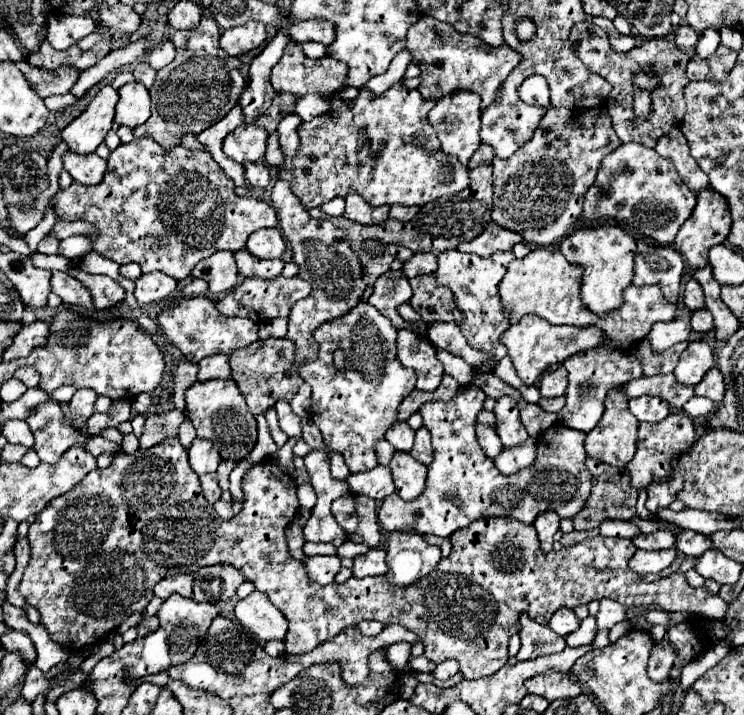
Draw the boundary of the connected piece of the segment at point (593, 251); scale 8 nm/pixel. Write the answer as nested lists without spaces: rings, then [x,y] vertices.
[[[600,226],[600,228],[580,228],[572,236],[560,242],[560,252],[570,260],[570,264],[582,268],[580,300],[596,316],[608,316],[618,312],[624,304],[624,290],[632,284],[634,278],[634,254],[636,242],[618,226]]]

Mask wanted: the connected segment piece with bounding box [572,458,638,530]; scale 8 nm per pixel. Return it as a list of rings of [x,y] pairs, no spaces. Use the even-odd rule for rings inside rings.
[[[586,458],[586,468],[592,472],[592,496],[588,498],[588,508],[584,508],[584,512],[580,512],[580,516],[576,516],[574,528],[576,530],[590,530],[590,528],[598,528],[602,520],[630,520],[636,516],[636,498],[638,492],[630,482],[628,470],[626,468],[618,468],[618,466],[610,466],[606,462],[600,460],[592,460]]]

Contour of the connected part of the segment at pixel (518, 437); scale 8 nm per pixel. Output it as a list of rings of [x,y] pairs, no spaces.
[[[508,396],[498,398],[494,414],[498,418],[498,436],[506,448],[520,446],[528,440],[528,432],[524,430],[522,422],[518,418],[518,408],[512,398],[508,398]]]

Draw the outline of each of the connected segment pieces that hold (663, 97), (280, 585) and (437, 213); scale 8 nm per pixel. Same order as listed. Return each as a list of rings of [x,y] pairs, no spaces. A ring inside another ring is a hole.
[[[578,22],[570,32],[570,44],[588,70],[606,78],[612,84],[612,92],[606,100],[606,110],[612,116],[612,128],[618,132],[618,138],[622,142],[638,142],[642,146],[654,148],[658,138],[666,136],[674,126],[678,126],[678,122],[684,116],[682,88],[686,82],[684,72],[686,72],[688,54],[684,50],[680,50],[674,42],[664,40],[664,38],[654,38],[654,40],[646,40],[642,46],[632,48],[630,52],[614,52],[610,48],[608,34],[604,30],[600,30],[592,22]],[[638,72],[644,72],[648,76],[656,76],[660,80],[658,88],[650,92],[652,114],[646,120],[638,118],[632,110],[634,94],[640,92],[640,88],[634,86],[634,82],[632,82]]]
[[[172,438],[172,440],[164,440],[164,444],[156,444],[148,450],[142,450],[138,448],[134,454],[124,454],[120,452],[114,462],[108,466],[108,470],[92,470],[84,480],[82,484],[78,484],[76,488],[72,488],[72,492],[68,492],[68,496],[60,496],[60,500],[52,500],[52,504],[48,504],[48,508],[44,508],[44,512],[40,512],[34,520],[34,524],[30,524],[30,530],[28,530],[28,542],[30,542],[30,562],[24,570],[24,576],[22,576],[22,582],[18,584],[18,592],[26,598],[26,602],[30,606],[34,606],[38,612],[40,612],[40,624],[48,630],[48,634],[52,636],[52,640],[56,640],[60,646],[64,646],[66,650],[82,650],[82,648],[90,648],[94,644],[98,644],[102,638],[106,638],[110,632],[114,632],[130,614],[134,612],[142,612],[148,604],[148,590],[154,588],[156,582],[160,582],[162,578],[166,576],[176,576],[176,574],[194,574],[198,572],[200,568],[204,566],[210,566],[210,564],[230,564],[234,568],[238,568],[242,572],[242,576],[252,582],[256,586],[256,590],[264,592],[268,596],[268,600],[286,616],[288,620],[288,632],[286,632],[286,638],[284,638],[284,644],[286,644],[286,652],[288,654],[308,654],[312,652],[316,646],[336,638],[340,634],[340,630],[344,628],[352,628],[356,626],[360,620],[378,620],[382,624],[400,624],[412,632],[416,632],[418,636],[422,636],[422,642],[424,642],[424,656],[430,658],[432,662],[440,664],[448,658],[454,658],[458,664],[460,664],[460,672],[464,674],[464,678],[484,678],[484,676],[492,676],[494,672],[498,672],[506,662],[508,662],[508,638],[516,632],[520,632],[520,624],[518,624],[518,618],[520,614],[528,614],[532,620],[540,622],[540,624],[548,624],[550,616],[558,610],[558,608],[574,608],[578,604],[588,604],[592,600],[598,600],[598,598],[612,598],[624,606],[658,606],[662,608],[664,612],[690,612],[690,614],[700,614],[700,616],[706,616],[706,618],[716,618],[716,620],[722,620],[726,610],[728,610],[728,604],[720,598],[720,596],[712,596],[706,592],[706,588],[692,588],[688,582],[686,582],[686,576],[682,572],[674,572],[666,578],[660,578],[656,582],[644,582],[636,572],[630,572],[628,568],[628,560],[632,558],[634,554],[634,544],[632,540],[624,540],[624,538],[604,538],[604,536],[596,536],[596,538],[586,538],[584,542],[580,544],[574,544],[574,546],[564,546],[560,552],[550,552],[550,554],[544,554],[540,552],[540,546],[538,546],[538,540],[536,540],[536,530],[524,522],[518,522],[514,518],[478,518],[474,520],[468,528],[460,528],[458,532],[454,532],[450,536],[452,540],[452,554],[448,558],[442,558],[440,564],[436,566],[436,572],[432,572],[432,576],[426,576],[424,580],[418,580],[416,584],[412,586],[394,586],[394,584],[388,584],[388,580],[384,580],[384,576],[374,576],[374,578],[350,578],[346,580],[344,584],[336,584],[336,582],[330,582],[326,586],[322,584],[316,584],[312,580],[308,580],[308,576],[304,576],[304,566],[292,558],[288,546],[286,546],[286,526],[294,520],[296,516],[296,510],[298,510],[298,496],[296,496],[296,482],[284,474],[280,470],[280,466],[274,464],[272,458],[268,458],[266,462],[260,462],[260,464],[254,464],[246,476],[244,476],[244,508],[240,514],[236,514],[232,520],[222,520],[220,516],[216,516],[214,508],[206,502],[206,498],[202,496],[202,490],[200,490],[200,482],[198,482],[198,476],[192,472],[190,464],[188,464],[188,452],[186,448],[178,442],[178,438]]]
[[[482,164],[476,170],[470,170],[470,186],[458,192],[456,196],[444,196],[434,202],[428,202],[418,210],[418,214],[410,222],[398,222],[398,220],[386,220],[384,224],[378,226],[362,226],[350,220],[344,220],[344,216],[338,218],[328,218],[336,228],[344,228],[348,234],[350,248],[356,252],[356,244],[360,244],[366,238],[376,238],[384,244],[396,244],[410,248],[412,252],[432,252],[438,256],[440,252],[456,248],[460,242],[474,240],[474,236],[480,236],[492,214],[492,166]]]

